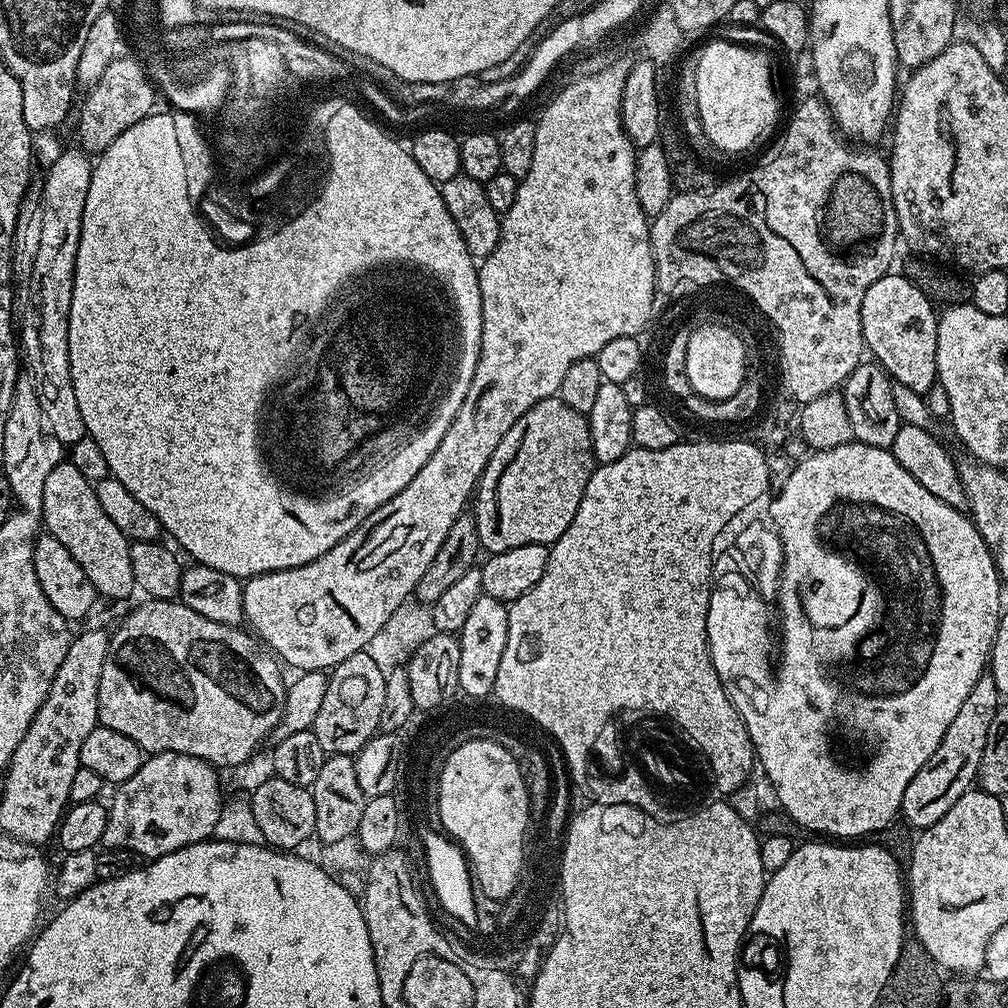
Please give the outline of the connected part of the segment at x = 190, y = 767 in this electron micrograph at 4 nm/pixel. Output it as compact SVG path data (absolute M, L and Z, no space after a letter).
M157 752L149 755L140 768L128 780L123 780L115 789L112 804L107 805L108 817L102 844L104 848L125 848L140 858L165 856L182 846L197 844L209 839L218 826L220 800L220 776L213 765L202 758L177 752Z

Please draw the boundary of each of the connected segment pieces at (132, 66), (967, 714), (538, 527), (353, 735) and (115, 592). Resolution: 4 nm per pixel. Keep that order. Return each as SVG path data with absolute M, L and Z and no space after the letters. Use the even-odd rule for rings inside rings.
M121 54L117 56L110 66L106 66L102 78L98 78L96 84L91 85L88 97L80 108L80 141L79 147L89 154L105 152L122 134L122 130L130 130L134 122L152 115L157 107L156 96L158 89L156 84L149 79L145 65L139 64L132 56Z
M990 674L982 675L974 682L974 690L970 690L966 702L958 709L958 715L942 738L938 750L930 754L930 758L910 778L910 786L906 786L906 794L902 794L899 815L903 823L912 830L923 830L934 826L962 794L973 787L976 771L982 762L982 750L986 750L986 738L990 734L990 722L994 722L996 710L1002 703L998 686L994 686L994 678Z
M559 395L546 398L526 410L526 414L522 414L522 418L518 418L518 422L510 426L506 438L498 442L498 450L494 450L486 470L480 475L479 484L476 485L474 515L481 549L491 554L527 544L551 546L574 522L574 514L578 514L578 502L582 502L586 482L590 482L597 467L585 413L570 410L570 406L566 406Z
M367 650L350 654L346 662L331 669L318 718L314 718L310 729L325 754L355 754L380 732L379 719L385 705L386 684L386 672L378 667Z
M61 462L58 466L54 466L54 470L50 470L49 476L46 477L42 524L47 535L58 538L58 542L62 542L66 550L70 550L70 558L74 558L74 562L82 566L86 578L90 578L90 582L101 597L109 596L112 600L124 600L131 592L137 591L134 570L130 570L128 537L122 534L122 530L118 530L118 526L114 526L114 522L110 522L110 518L106 518L106 510L102 510L102 505L98 503L95 487L86 478L82 478L82 474L78 474L78 470L74 470L72 464Z

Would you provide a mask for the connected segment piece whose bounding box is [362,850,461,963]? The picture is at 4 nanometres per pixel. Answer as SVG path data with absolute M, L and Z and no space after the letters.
M389 850L373 855L372 865L366 871L362 907L374 950L374 962L414 962L416 954L424 954L432 948L440 952L438 958L459 958L461 953L436 929L436 924L412 881L407 858L396 851Z

